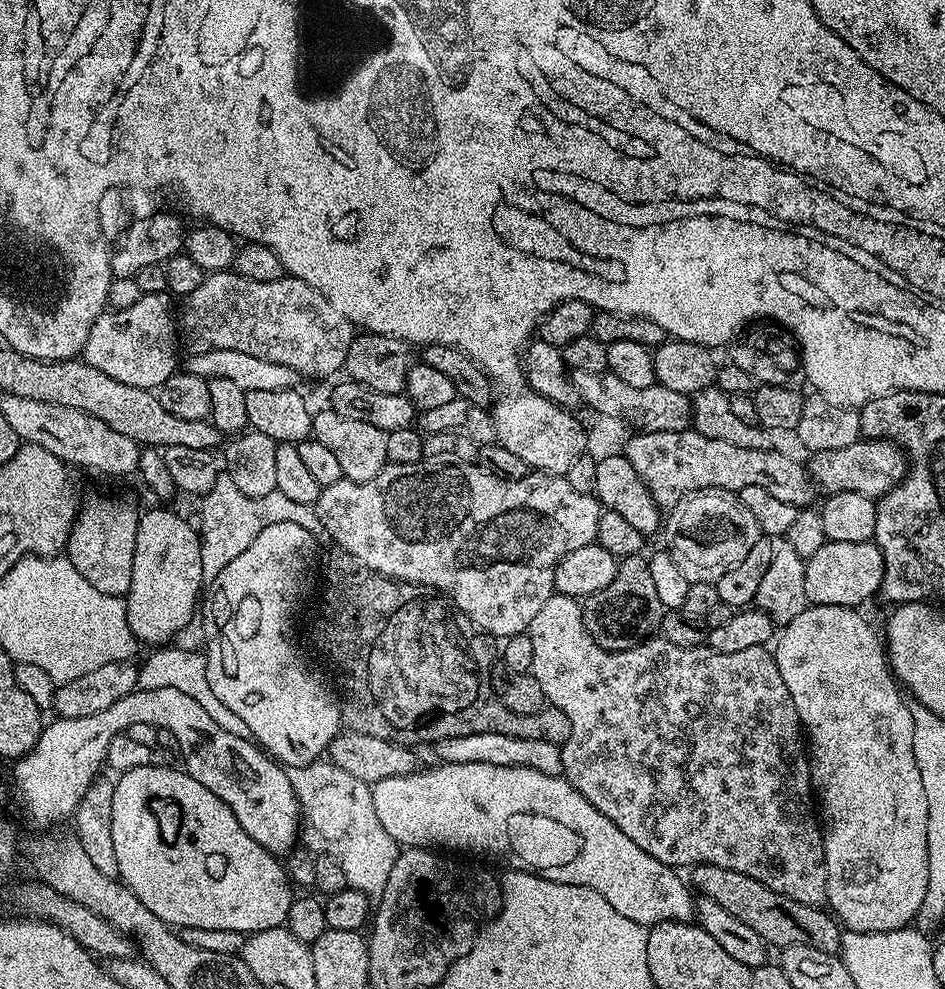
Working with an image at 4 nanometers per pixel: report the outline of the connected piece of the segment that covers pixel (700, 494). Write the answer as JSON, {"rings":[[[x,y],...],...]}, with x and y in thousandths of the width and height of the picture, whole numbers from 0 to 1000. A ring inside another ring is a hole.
{"rings":[[[744,493],[727,497],[709,515],[701,530],[701,542],[707,545],[705,556],[709,564],[713,564],[717,576],[726,580],[729,590],[757,590],[768,576],[777,576],[777,572],[789,564],[789,559],[806,544],[806,539],[802,528],[798,528],[798,520],[785,512],[780,498],[763,493]]]}

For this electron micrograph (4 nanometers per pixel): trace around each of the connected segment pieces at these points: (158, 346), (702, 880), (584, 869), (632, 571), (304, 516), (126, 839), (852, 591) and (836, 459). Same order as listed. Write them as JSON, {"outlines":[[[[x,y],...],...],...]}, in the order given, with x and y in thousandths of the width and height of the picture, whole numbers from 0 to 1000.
{"outlines":[[[[153,295],[142,309],[112,313],[99,326],[91,342],[87,357],[89,367],[108,374],[108,378],[116,378],[116,382],[125,386],[133,386],[133,390],[168,393],[188,374],[188,324],[182,306],[183,300],[178,295]]],[[[739,874],[731,879],[730,886],[731,897],[741,906],[756,908],[756,912],[760,912],[764,920],[777,924],[781,932],[789,932],[789,936],[799,940],[802,948],[806,948],[815,957],[831,959],[836,956],[858,954],[862,960],[880,966],[889,960],[890,935],[879,923],[869,917],[861,918],[840,912],[834,905],[806,896],[806,892],[798,892],[798,888],[789,888],[789,884],[781,884],[781,880],[768,880],[764,876]]],[[[466,770],[460,775],[462,777],[453,777],[450,781],[441,779],[432,785],[408,787],[393,794],[396,823],[400,823],[404,839],[408,839],[420,854],[454,859],[484,857],[487,861],[530,870],[542,880],[564,882],[567,886],[596,894],[620,896],[637,904],[637,908],[641,908],[658,928],[667,928],[667,932],[683,936],[706,930],[733,929],[734,906],[729,895],[720,891],[721,883],[696,872],[696,868],[688,868],[679,855],[667,851],[667,847],[662,847],[662,843],[658,843],[641,823],[616,807],[616,803],[612,803],[612,799],[596,785],[569,783],[569,779],[560,777],[519,775],[510,770]]],[[[677,560],[659,563],[652,571],[650,588],[646,588],[641,597],[633,597],[633,601],[621,604],[616,614],[622,640],[642,659],[660,659],[673,651],[680,651],[705,622],[704,613],[696,609],[696,600],[692,598],[686,567]]],[[[239,475],[233,477],[226,491],[213,505],[212,510],[214,576],[216,585],[220,588],[230,583],[239,574],[240,569],[252,564],[283,532],[293,528],[310,528],[332,540],[340,537],[339,525],[331,511],[308,507],[303,499],[294,495],[287,496],[277,504],[265,504],[252,494]]],[[[158,775],[130,782],[121,793],[121,823],[116,831],[116,839],[121,846],[121,865],[125,868],[126,889],[131,897],[144,905],[146,912],[150,912],[150,916],[154,916],[154,920],[159,920],[159,924],[171,928],[171,932],[176,932],[183,939],[248,940],[266,944],[297,937],[304,931],[311,902],[309,902],[309,894],[305,891],[299,876],[296,875],[297,871],[277,855],[273,855],[273,851],[269,851],[269,847],[265,847],[265,843],[260,843],[260,839],[256,839],[256,831],[252,831],[252,827],[248,827],[243,815],[239,815],[239,811],[235,811],[235,807],[222,803],[222,799],[218,799],[218,795],[214,795],[214,791],[206,789],[198,779]]],[[[877,546],[851,567],[853,572],[853,605],[856,612],[906,615],[913,607],[926,604],[933,593],[935,565],[925,548],[883,548]]],[[[911,443],[905,445],[899,451],[891,451],[891,455],[870,455],[860,457],[854,462],[853,472],[860,489],[869,498],[907,497],[924,504],[935,502],[947,489],[953,489],[961,479],[961,463],[957,460],[956,453],[948,452],[942,445],[921,445]]]]}

